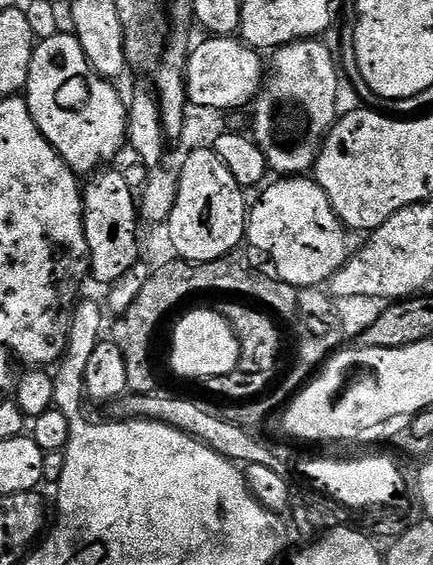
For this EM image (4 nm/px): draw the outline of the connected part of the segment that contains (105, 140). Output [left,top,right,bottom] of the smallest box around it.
[26,34,128,174]

